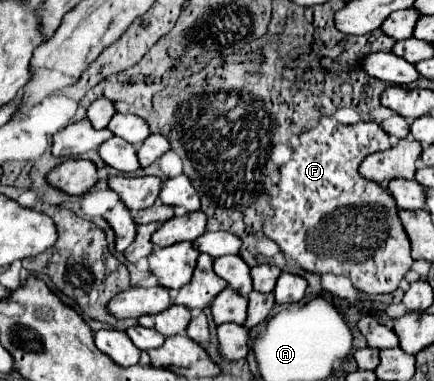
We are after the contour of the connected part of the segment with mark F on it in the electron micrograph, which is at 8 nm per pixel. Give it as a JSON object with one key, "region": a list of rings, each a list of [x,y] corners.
{"region":[[[334,116],[320,118],[316,128],[300,134],[300,144],[294,148],[292,160],[280,166],[280,180],[276,184],[278,194],[270,200],[274,216],[270,220],[264,220],[264,234],[280,246],[286,258],[294,260],[306,272],[332,272],[350,276],[352,284],[366,294],[394,292],[414,262],[410,256],[410,242],[406,240],[402,222],[398,222],[398,208],[394,206],[394,198],[390,198],[390,194],[380,184],[366,182],[358,174],[358,166],[368,154],[388,148],[390,136],[386,136],[384,130],[374,122],[344,126]]]}

